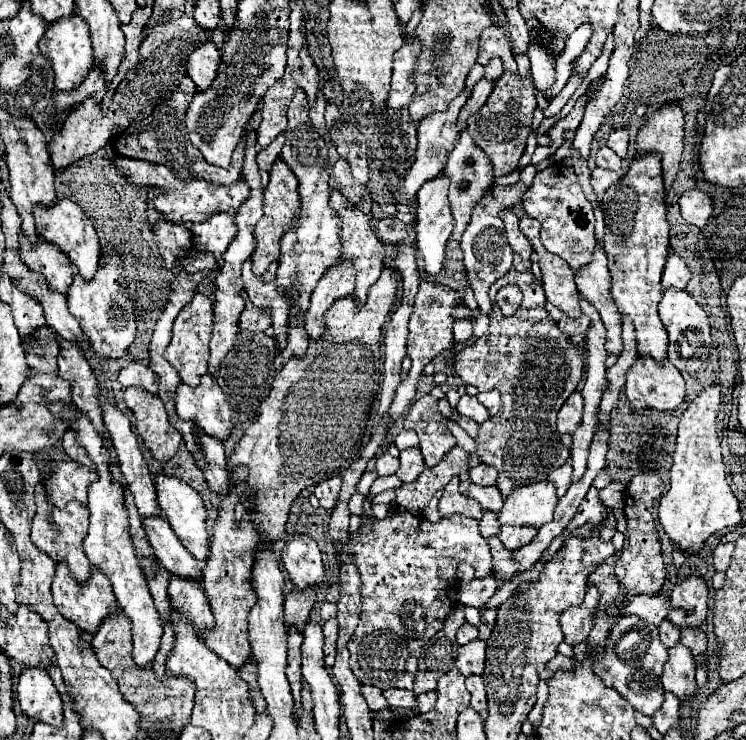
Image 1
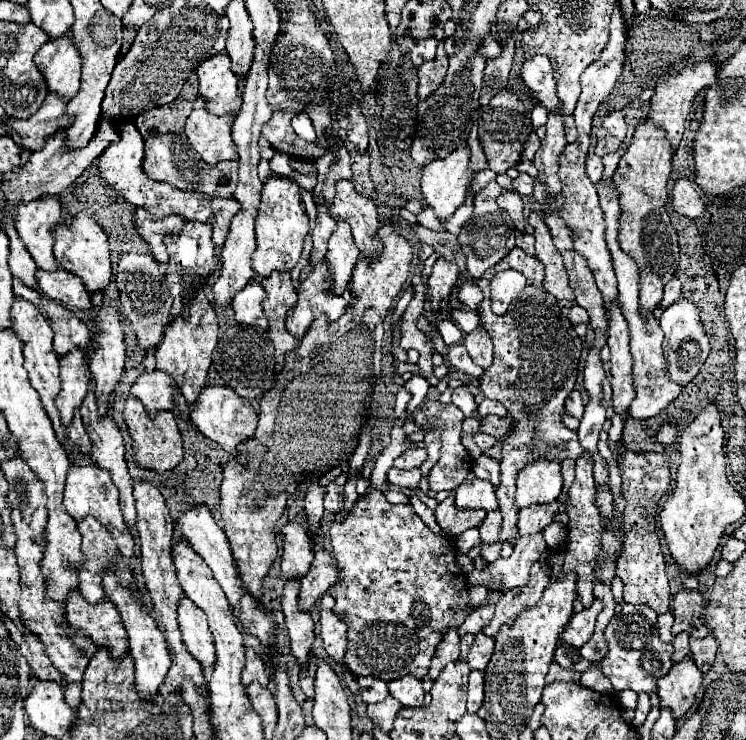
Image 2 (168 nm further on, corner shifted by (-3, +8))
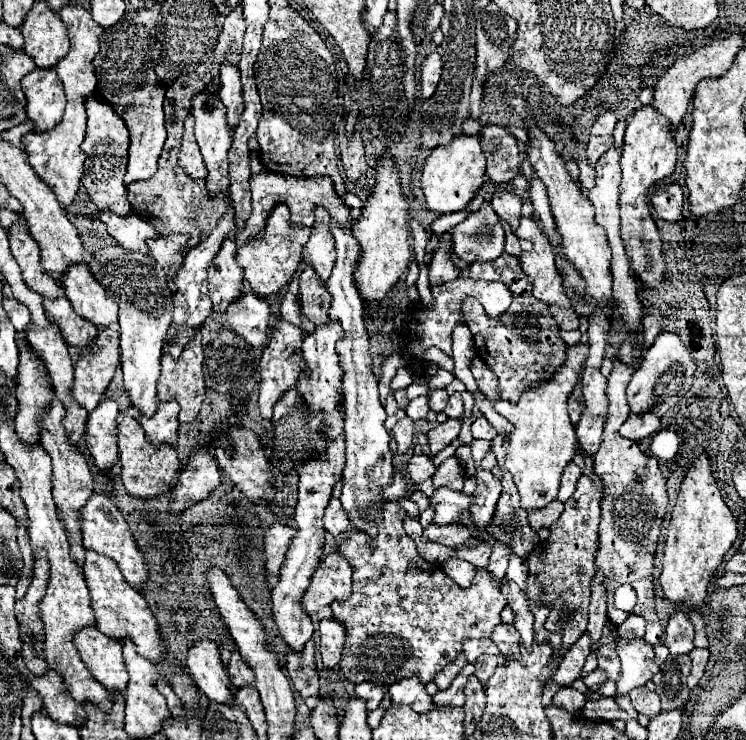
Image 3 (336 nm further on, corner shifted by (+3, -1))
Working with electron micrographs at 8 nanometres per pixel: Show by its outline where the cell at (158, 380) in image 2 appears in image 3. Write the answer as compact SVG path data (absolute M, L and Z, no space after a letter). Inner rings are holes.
M160 402L158 412L152 418L140 416L148 440L156 446L176 446L178 442L178 404L176 402Z

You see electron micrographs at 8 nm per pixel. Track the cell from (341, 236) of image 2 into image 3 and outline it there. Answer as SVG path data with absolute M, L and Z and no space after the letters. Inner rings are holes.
M324 206L316 208L316 222L312 226L310 240L302 248L302 258L310 264L322 278L328 278L336 260L334 238L330 234L330 214Z

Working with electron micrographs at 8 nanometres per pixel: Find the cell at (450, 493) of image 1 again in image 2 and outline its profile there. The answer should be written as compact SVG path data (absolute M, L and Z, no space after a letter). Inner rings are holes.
M454 495L446 497L438 507L436 507L436 521L438 525L448 533L448 535L460 535L462 531L470 529L470 527L478 527L484 517L486 511L482 509L474 509L474 511L458 511L458 507L454 507Z

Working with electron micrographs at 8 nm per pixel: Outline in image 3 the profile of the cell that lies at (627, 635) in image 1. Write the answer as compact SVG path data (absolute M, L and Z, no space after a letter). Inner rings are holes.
M630 616L618 628L618 656L622 660L622 678L616 682L618 694L628 694L632 688L644 686L658 672L654 662L654 646L644 642L644 618Z

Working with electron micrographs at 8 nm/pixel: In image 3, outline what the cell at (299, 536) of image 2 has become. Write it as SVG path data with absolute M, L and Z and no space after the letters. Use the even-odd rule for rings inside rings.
M274 522L266 534L264 534L264 554L266 554L266 572L268 576L276 582L278 574L280 574L280 566L286 558L288 546L292 542L292 536L296 534L294 528L290 526L282 526L278 522Z

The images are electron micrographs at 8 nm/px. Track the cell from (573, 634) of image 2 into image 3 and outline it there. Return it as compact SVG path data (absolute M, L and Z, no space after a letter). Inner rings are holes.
M584 632L578 642L568 650L568 654L564 656L556 676L554 676L554 682L558 682L558 686L566 688L570 686L574 680L580 678L582 674L582 666L586 662L586 656L590 654L590 636Z

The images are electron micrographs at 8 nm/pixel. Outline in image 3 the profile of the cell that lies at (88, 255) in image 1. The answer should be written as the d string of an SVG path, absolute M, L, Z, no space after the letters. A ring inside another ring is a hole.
M86 264L68 268L64 274L64 292L76 314L84 316L84 320L104 328L118 322L118 304L96 282Z

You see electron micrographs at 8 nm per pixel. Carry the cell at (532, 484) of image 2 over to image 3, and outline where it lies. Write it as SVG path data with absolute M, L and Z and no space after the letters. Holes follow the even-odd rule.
M574 344L568 348L568 356L564 364L560 366L560 372L548 380L548 384L540 384L532 390L528 390L518 404L510 404L504 400L494 402L494 408L498 414L502 414L508 422L514 424L514 432L508 436L508 456L504 462L504 468L512 474L514 484L522 498L522 508L534 510L544 508L558 496L560 488L560 476L566 468L566 464L572 460L572 456L578 452L578 438L574 432L574 426L568 418L568 396L574 390L578 376L584 368L584 360L588 356L586 344Z

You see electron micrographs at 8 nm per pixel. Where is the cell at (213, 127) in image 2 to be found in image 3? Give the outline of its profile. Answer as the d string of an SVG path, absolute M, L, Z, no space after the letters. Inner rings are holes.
M188 114L188 118L186 118L186 130L184 130L182 144L180 144L178 164L184 168L184 172L190 178L194 178L194 180L206 178L206 168L204 168L204 162L202 162L202 154L200 154L200 148L196 144L196 138L194 138L192 114Z

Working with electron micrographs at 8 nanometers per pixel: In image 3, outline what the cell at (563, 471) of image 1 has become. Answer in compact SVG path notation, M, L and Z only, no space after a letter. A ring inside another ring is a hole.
M570 462L570 464L566 466L560 481L560 489L558 493L558 500L560 500L560 502L566 502L566 500L574 494L574 490L576 490L576 482L578 482L580 474L582 474L582 468L578 468L578 464Z

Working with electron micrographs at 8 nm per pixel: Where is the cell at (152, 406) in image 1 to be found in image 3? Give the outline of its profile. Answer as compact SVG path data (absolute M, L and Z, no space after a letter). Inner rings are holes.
M124 416L118 426L118 440L120 440L120 464L122 464L122 482L130 496L140 500L156 498L162 492L168 492L174 486L174 480L180 470L176 448L156 448L144 434L142 426L136 418Z

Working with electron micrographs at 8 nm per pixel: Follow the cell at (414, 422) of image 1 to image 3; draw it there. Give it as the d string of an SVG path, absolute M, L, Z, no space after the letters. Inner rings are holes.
M452 458L452 460L444 460L444 462L438 466L438 472L434 474L432 482L434 482L436 488L446 486L446 488L450 488L450 490L462 490L464 470L462 470L460 462L458 462L456 458Z

